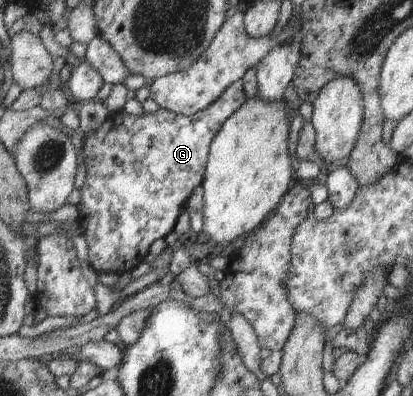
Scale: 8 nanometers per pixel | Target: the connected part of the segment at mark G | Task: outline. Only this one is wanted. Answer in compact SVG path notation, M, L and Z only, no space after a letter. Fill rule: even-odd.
M243 80L234 81L221 97L192 116L182 116L163 108L155 113L134 116L123 110L110 114L101 127L88 131L82 139L82 157L86 165L86 179L80 188L81 201L77 205L80 231L88 243L88 262L97 273L113 271L123 274L133 271L157 239L174 231L178 217L187 207L193 191L202 185L211 142L223 122L246 100Z

